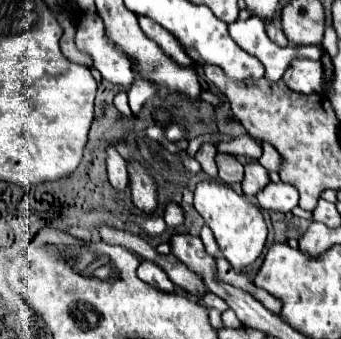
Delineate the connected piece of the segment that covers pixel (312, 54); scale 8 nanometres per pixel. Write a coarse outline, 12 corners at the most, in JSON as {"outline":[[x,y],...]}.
{"outline":[[258,17],[228,25],[230,37],[282,79],[298,57],[320,59],[322,49],[278,47]]}

